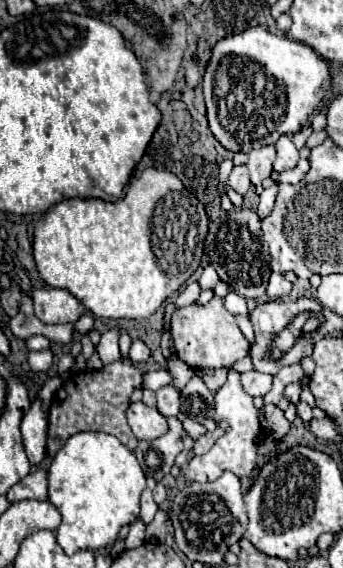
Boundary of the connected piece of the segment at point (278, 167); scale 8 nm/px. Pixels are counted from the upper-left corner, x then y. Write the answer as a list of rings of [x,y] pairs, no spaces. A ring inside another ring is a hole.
[[[281,135],[279,141],[275,143],[275,147],[277,147],[277,159],[273,163],[273,169],[277,173],[287,171],[287,169],[293,169],[297,165],[297,161],[299,161],[299,151],[293,145],[291,137],[289,135]]]

